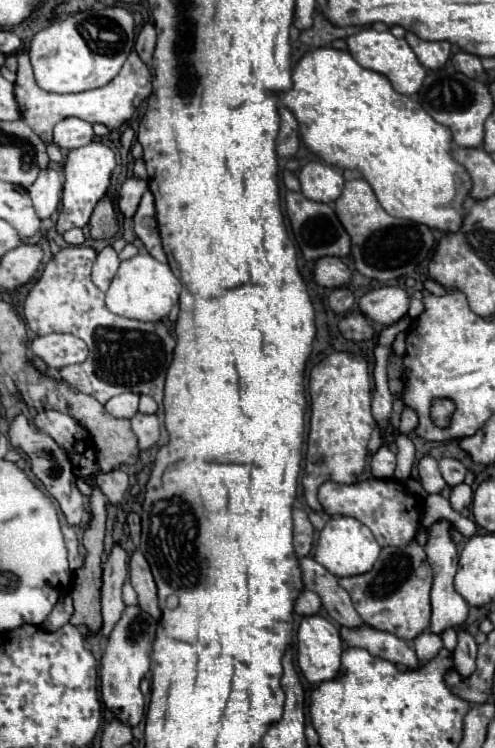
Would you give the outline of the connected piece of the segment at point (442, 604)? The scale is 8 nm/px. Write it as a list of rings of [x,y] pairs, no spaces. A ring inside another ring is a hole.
[[[446,519],[436,521],[428,529],[428,541],[424,545],[424,551],[428,555],[428,563],[432,565],[434,571],[434,585],[432,585],[432,621],[430,621],[430,631],[432,633],[442,633],[448,627],[460,627],[464,625],[468,617],[468,603],[466,599],[456,591],[454,587],[454,575],[458,569],[458,549],[452,539],[452,523]]]

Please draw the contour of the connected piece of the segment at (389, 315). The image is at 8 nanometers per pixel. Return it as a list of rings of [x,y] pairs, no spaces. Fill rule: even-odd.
[[[380,287],[360,299],[360,311],[382,325],[394,325],[408,315],[410,295],[402,287]]]

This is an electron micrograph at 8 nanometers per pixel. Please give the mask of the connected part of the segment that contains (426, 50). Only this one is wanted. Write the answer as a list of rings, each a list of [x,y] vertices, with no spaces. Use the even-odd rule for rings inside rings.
[[[406,33],[406,41],[408,45],[412,45],[412,51],[416,53],[418,61],[426,67],[426,69],[438,69],[442,67],[448,57],[450,57],[450,43],[448,41],[424,41],[414,33]]]

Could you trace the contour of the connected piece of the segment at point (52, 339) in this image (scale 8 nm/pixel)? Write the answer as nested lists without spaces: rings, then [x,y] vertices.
[[[44,335],[36,337],[30,345],[32,353],[46,365],[60,369],[72,363],[84,363],[88,359],[88,345],[74,335]]]

